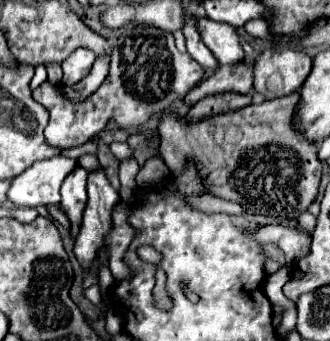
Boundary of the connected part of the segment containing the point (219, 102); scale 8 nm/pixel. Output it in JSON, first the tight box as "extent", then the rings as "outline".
{"extent":[188,92,252,120],"outline":[[[236,92],[206,96],[192,106],[192,110],[188,112],[188,120],[200,120],[200,116],[210,116],[216,112],[230,112],[236,108],[244,108],[250,102],[252,102],[250,94],[236,94]]]}

